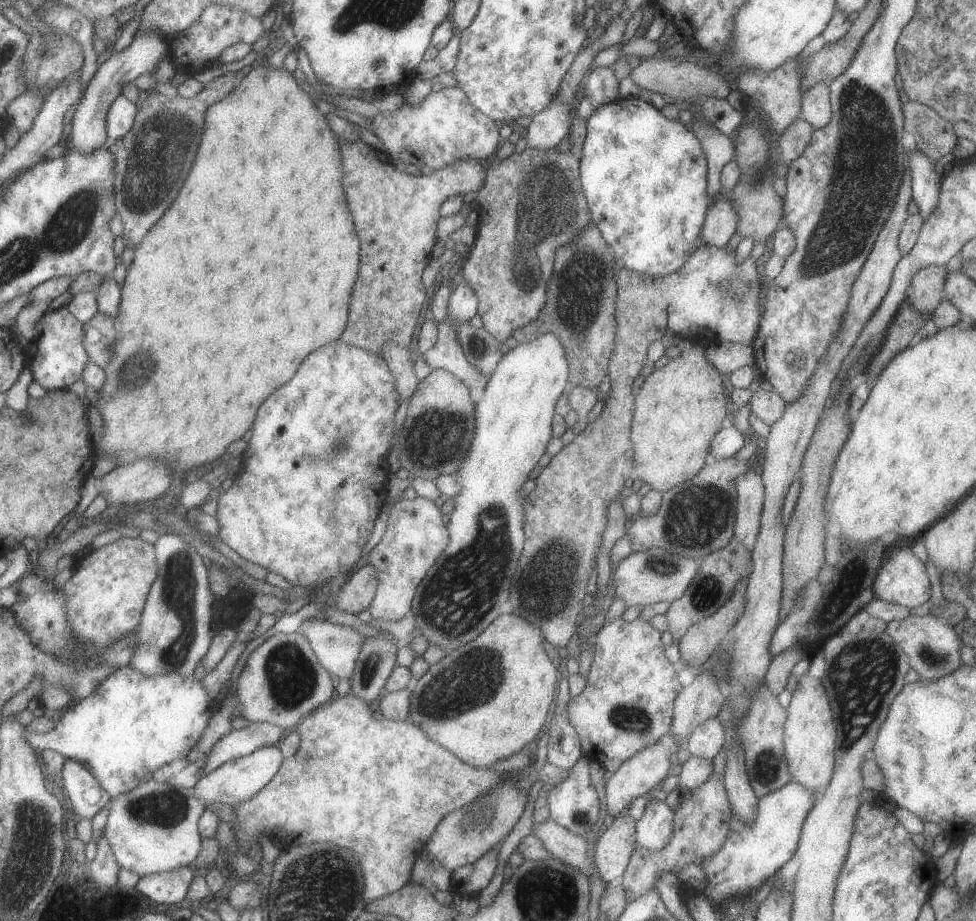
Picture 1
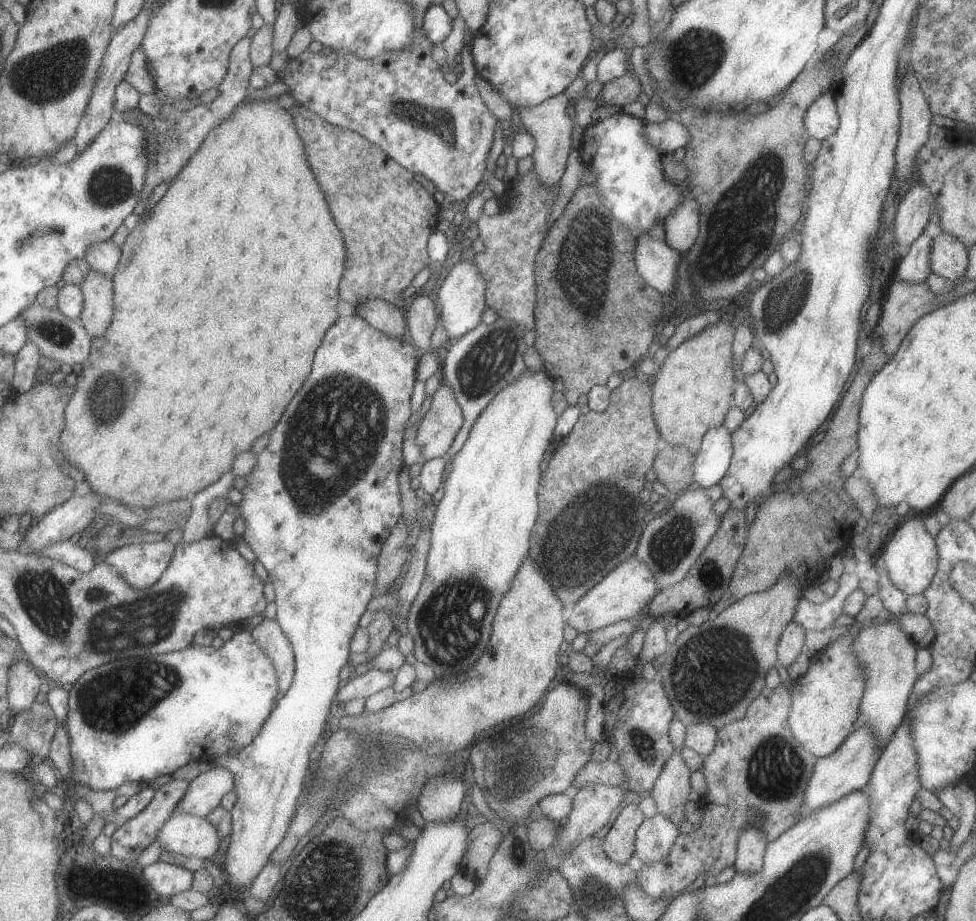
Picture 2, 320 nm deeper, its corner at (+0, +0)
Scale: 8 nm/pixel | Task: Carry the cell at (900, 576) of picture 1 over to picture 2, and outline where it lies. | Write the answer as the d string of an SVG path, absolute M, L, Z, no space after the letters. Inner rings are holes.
M917 515L901 524L886 544L880 560L886 566L890 580L907 596L919 595L928 588L938 568L939 556L935 538L926 531L924 521L924 515Z

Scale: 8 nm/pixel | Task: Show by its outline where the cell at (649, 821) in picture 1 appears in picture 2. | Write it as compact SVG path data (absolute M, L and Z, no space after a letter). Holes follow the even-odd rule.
M663 814L645 817L635 834L635 855L646 865L663 861L672 850L679 828Z

